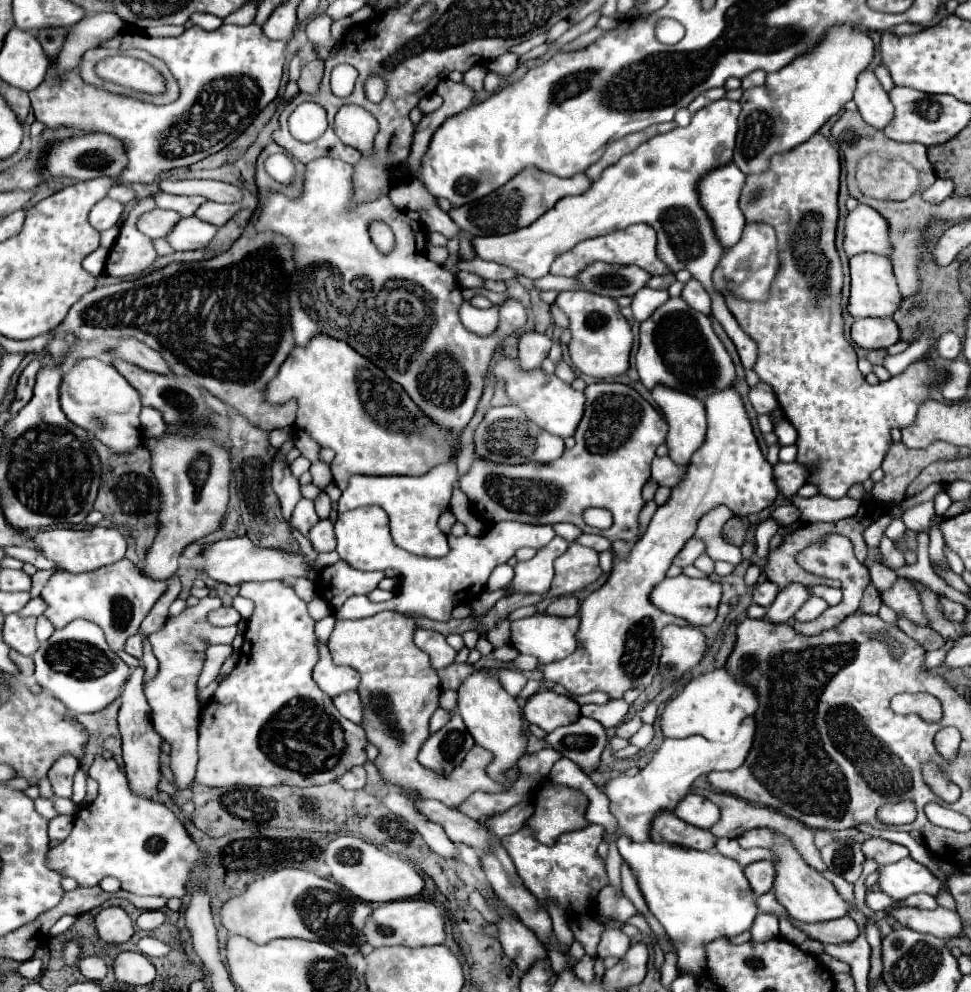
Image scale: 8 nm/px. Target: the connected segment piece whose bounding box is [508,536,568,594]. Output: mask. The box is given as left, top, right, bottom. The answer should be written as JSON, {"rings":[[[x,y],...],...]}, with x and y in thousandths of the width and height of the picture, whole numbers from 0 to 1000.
{"rings":[[[577,540],[568,542],[568,546],[554,554],[554,558],[544,567],[533,567],[529,577],[529,585],[523,589],[529,597],[548,597],[562,599],[566,587],[571,583],[571,565],[579,560],[585,552],[585,546]]]}

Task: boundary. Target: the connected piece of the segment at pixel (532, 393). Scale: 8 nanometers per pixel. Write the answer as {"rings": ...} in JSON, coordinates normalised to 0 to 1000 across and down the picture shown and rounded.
{"rings":[[[517,361],[511,365],[509,369],[509,379],[513,383],[519,383],[519,391],[523,401],[527,403],[529,409],[533,409],[552,429],[556,429],[558,433],[577,440],[577,442],[585,442],[591,438],[599,417],[601,417],[601,397],[593,395],[587,387],[579,385],[573,379],[562,379],[562,375],[558,371],[554,373],[538,373],[533,369],[531,363],[527,361]]]}

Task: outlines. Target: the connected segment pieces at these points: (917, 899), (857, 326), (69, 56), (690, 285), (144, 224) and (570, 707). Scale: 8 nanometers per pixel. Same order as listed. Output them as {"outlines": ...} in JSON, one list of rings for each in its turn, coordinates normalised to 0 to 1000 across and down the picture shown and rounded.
{"outlines":[[[[941,901],[941,903],[937,903],[937,905],[931,907],[931,913],[950,915],[950,917],[962,917],[966,911],[964,911],[964,905],[962,905],[962,903],[956,903],[956,901]]],[[[890,321],[880,325],[877,343],[892,353],[908,353],[927,343],[927,333],[919,321]]],[[[99,14],[82,20],[72,28],[70,40],[60,56],[60,71],[68,73],[78,69],[89,50],[101,48],[103,42],[119,36],[126,28],[128,22],[117,14]]],[[[711,280],[702,292],[702,300],[715,308],[717,313],[721,313],[723,317],[731,317],[731,298],[729,294],[723,290],[723,286],[717,280]]],[[[161,210],[157,214],[150,214],[142,222],[142,232],[146,232],[154,240],[171,240],[185,220],[187,218],[183,214],[179,214],[179,212]]],[[[556,696],[542,706],[540,724],[546,730],[556,732],[560,738],[568,738],[575,732],[583,732],[597,724],[597,712],[577,700],[566,696]]]]}

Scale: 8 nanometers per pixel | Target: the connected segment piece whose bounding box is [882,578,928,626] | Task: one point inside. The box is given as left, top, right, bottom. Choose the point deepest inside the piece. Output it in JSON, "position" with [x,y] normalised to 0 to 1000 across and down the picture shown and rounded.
{"position":[929,602]}

